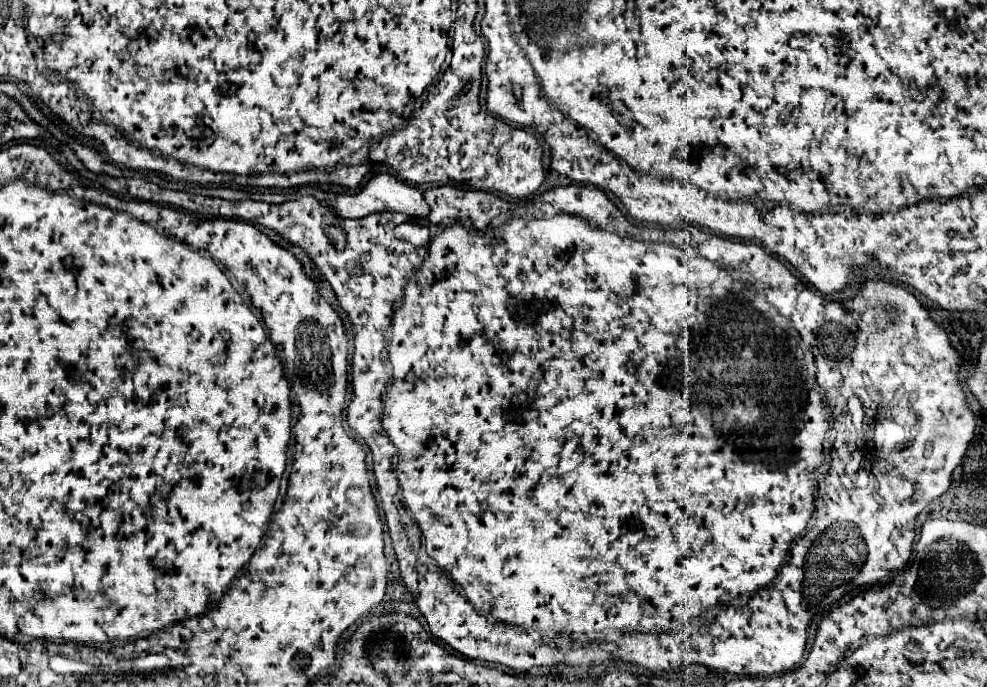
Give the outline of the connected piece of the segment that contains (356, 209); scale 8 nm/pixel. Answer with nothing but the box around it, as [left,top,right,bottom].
[330,174,430,218]

